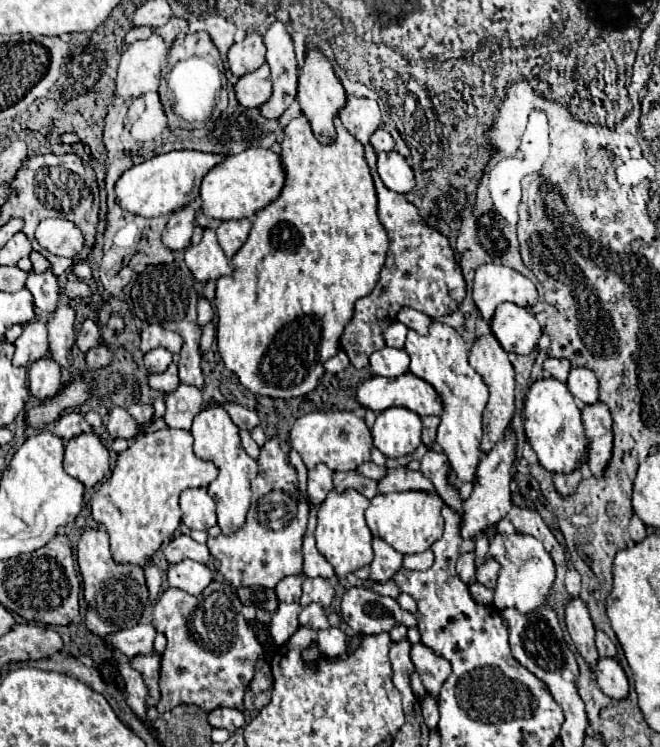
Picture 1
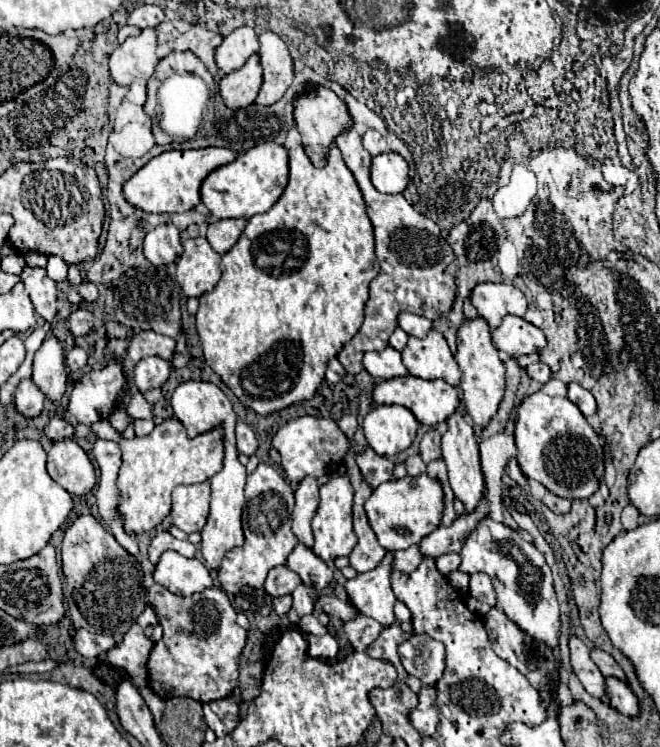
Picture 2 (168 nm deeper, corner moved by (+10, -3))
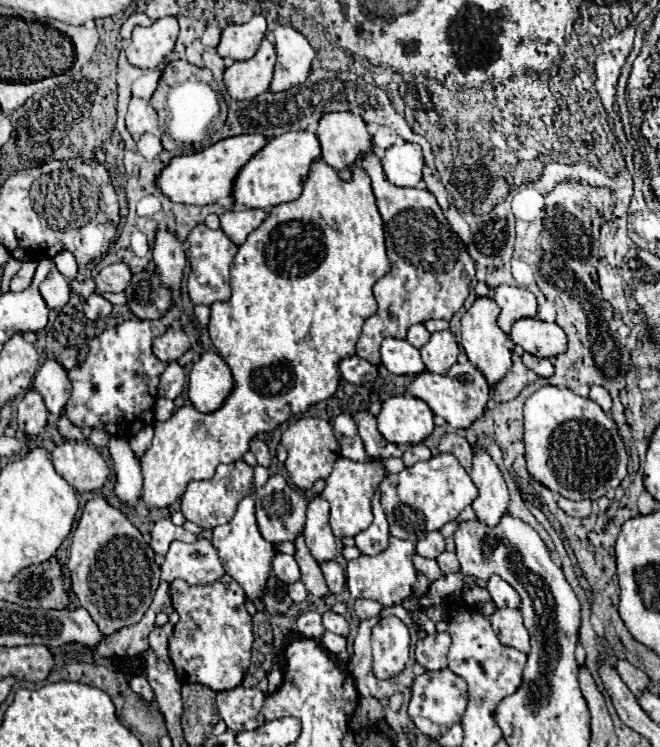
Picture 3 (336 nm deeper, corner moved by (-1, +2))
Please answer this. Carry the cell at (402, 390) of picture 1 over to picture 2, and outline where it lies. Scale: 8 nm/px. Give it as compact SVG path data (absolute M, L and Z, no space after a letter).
M407 374L407 376L399 376L399 378L391 378L391 380L383 380L383 382L375 384L375 388L371 392L371 400L377 406L381 406L381 404L405 406L407 410L411 410L415 414L415 418L421 424L435 426L439 422L445 422L445 418L449 418L453 414L453 410L457 408L457 402L459 402L459 390L453 390L453 386L449 386L447 382L441 382L441 380L421 380L421 378Z

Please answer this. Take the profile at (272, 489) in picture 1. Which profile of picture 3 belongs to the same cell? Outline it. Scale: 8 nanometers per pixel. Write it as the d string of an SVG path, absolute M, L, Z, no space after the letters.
M272 475L262 489L254 491L254 499L256 499L256 521L266 541L270 543L294 541L294 537L304 529L308 501L296 489L292 489L282 475Z

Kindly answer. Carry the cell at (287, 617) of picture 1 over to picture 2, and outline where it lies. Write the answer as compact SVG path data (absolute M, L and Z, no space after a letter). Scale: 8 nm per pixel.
M281 596L281 598L275 598L273 600L273 612L277 616L285 616L291 608L291 596Z

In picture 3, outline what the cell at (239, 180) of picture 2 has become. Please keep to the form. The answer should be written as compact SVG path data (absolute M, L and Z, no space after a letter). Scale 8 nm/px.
M288 131L280 137L274 137L260 149L238 173L234 181L234 199L238 207L254 209L272 209L274 205L296 201L302 193L302 185L308 179L310 165L322 157L320 141L316 133L310 131Z

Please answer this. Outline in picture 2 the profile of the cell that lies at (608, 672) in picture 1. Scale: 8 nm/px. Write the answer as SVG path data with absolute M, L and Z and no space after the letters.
M605 678L605 698L607 698L611 708L615 708L617 712L621 712L625 716L637 716L639 714L635 694L619 678Z

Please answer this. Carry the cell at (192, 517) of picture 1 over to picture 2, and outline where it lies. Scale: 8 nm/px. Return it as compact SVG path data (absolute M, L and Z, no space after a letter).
M209 482L177 486L173 490L173 508L171 518L177 528L183 532L203 530L209 514Z

